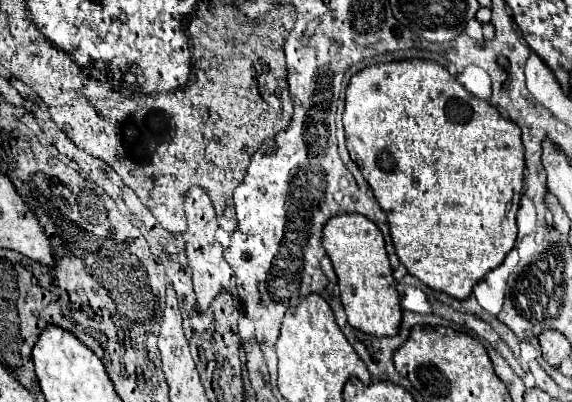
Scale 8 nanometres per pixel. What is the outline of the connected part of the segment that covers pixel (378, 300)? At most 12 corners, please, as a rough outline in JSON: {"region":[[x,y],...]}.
{"region":[[358,212],[324,226],[348,324],[396,336],[402,320],[378,226]]}

